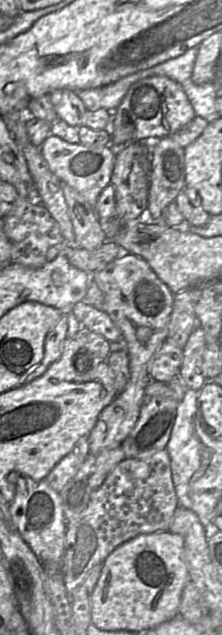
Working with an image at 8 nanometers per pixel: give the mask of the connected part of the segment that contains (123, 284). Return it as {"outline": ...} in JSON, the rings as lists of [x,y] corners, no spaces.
{"outline":[[[123,252],[105,267],[92,274],[105,299],[105,312],[122,332],[130,358],[130,379],[126,388],[103,409],[89,434],[90,453],[121,446],[130,436],[140,417],[145,391],[152,378],[149,363],[161,345],[169,339],[169,323],[174,293],[157,276],[148,263],[131,253]]]}

